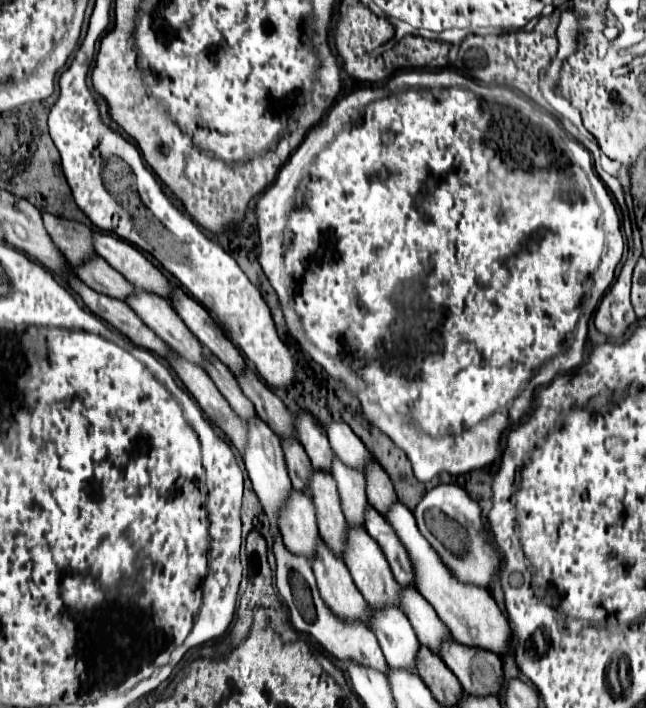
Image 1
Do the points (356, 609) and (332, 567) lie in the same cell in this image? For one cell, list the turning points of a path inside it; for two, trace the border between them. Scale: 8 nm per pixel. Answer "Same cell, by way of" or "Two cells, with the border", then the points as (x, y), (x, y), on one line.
Same cell, by way of (338, 590)

